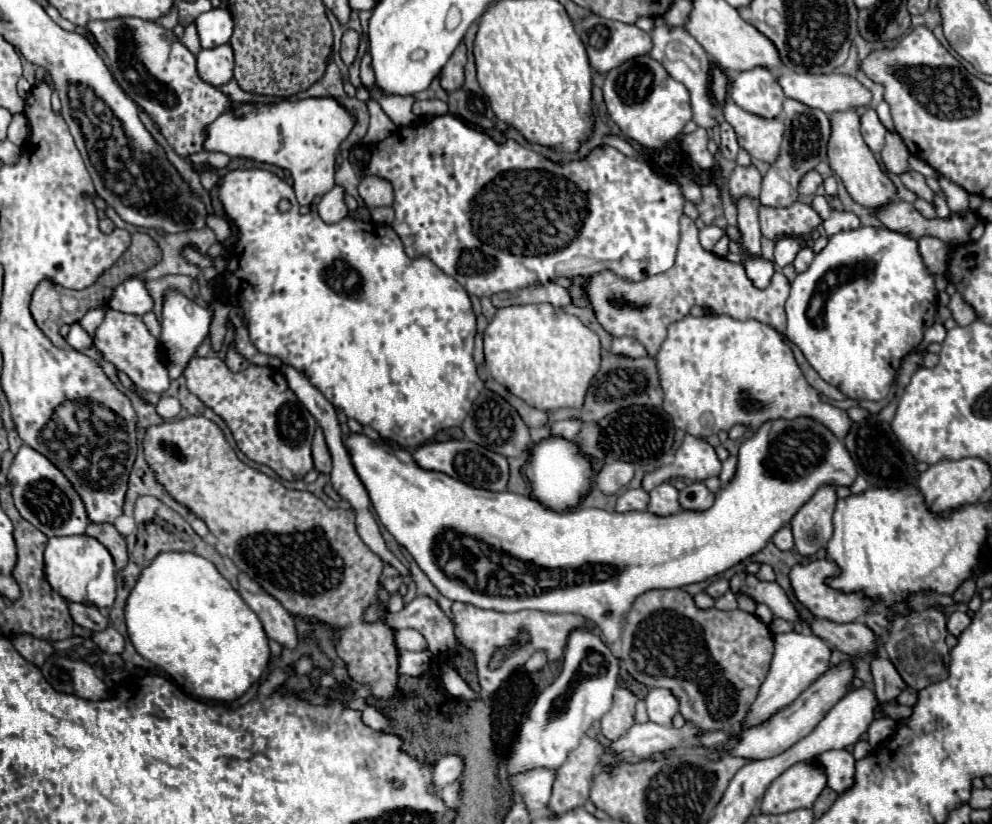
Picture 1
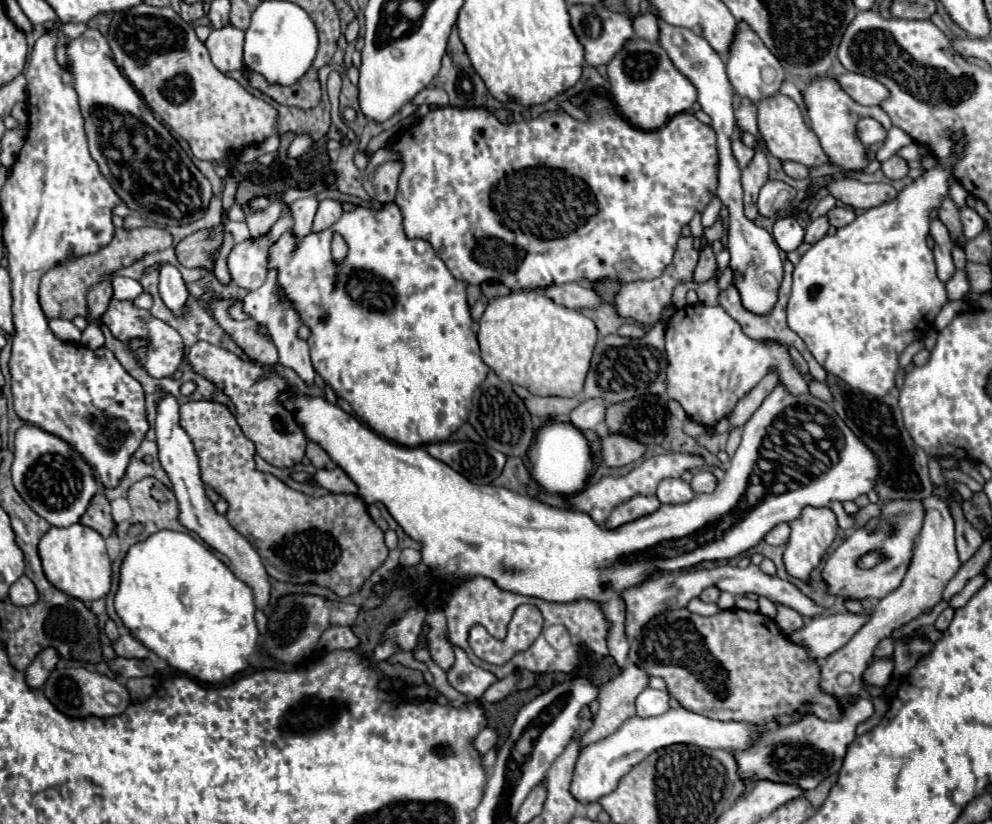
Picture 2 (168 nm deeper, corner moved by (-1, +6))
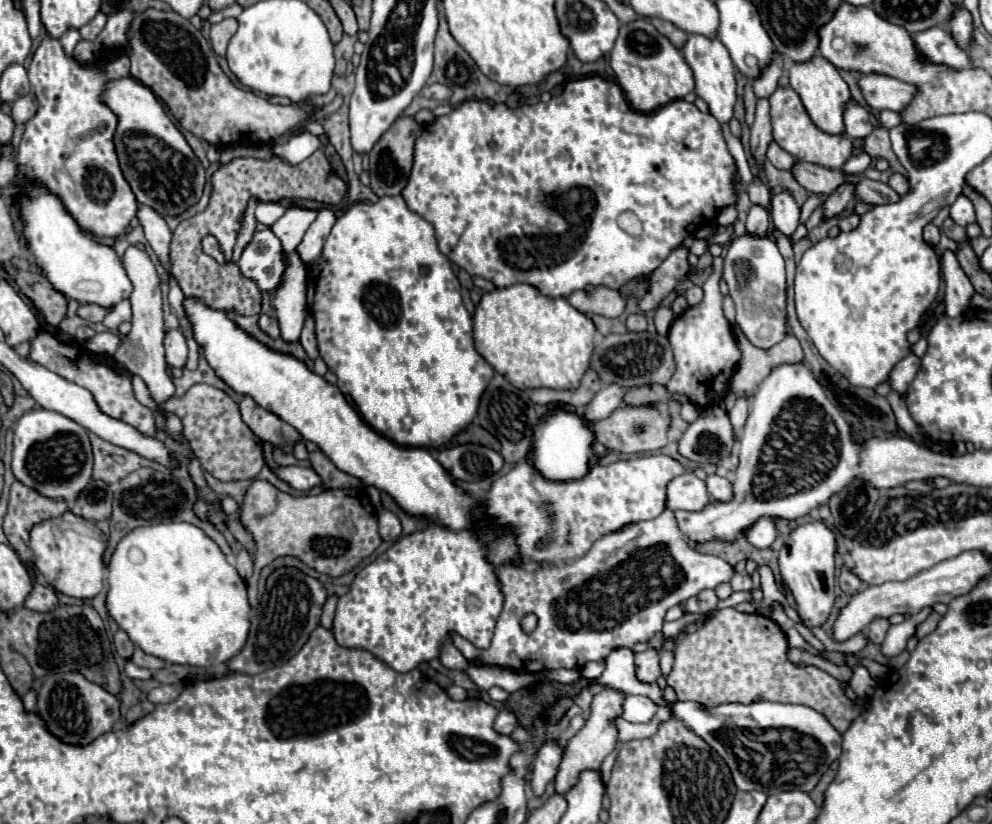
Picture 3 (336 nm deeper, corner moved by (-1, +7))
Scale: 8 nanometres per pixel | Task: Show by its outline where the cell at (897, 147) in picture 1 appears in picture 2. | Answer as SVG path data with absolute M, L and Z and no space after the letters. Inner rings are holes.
M891 156L889 160L885 160L883 164L881 164L881 170L883 170L883 174L889 178L889 180L899 180L899 178L903 178L903 176L907 176L907 162L903 160L903 158L899 158L899 156Z

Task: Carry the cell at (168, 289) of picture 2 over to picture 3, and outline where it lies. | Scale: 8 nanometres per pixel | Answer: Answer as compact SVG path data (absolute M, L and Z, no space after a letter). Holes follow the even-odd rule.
M145 205L139 207L137 219L139 219L139 223L143 225L143 229L145 229L145 239L149 241L151 249L155 251L159 263L161 263L163 267L169 267L169 261L171 261L171 255L169 255L171 231L169 231L165 219L163 219L159 213L155 213L151 207L145 207Z

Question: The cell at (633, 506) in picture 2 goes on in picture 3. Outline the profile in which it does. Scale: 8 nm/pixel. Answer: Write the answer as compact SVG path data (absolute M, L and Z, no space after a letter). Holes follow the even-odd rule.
M665 509L655 519L647 519L643 523L629 523L619 531L611 531L599 537L581 559L569 565L553 565L553 567L503 565L501 569L497 569L497 579L505 601L503 601L503 611L495 625L491 647L477 649L459 635L451 635L451 641L471 663L511 667L515 671L529 671L529 673L541 673L543 669L579 671L589 661L605 659L615 647L631 649L635 643L645 643L653 639L655 633L663 629L665 615L673 605L685 603L689 597L701 593L703 589L715 589L721 583L729 583L733 575L735 575L735 567L729 565L727 561L693 551L683 541L673 511ZM525 613L535 613L539 617L537 629L529 635L525 635L519 627L519 621L523 619Z

